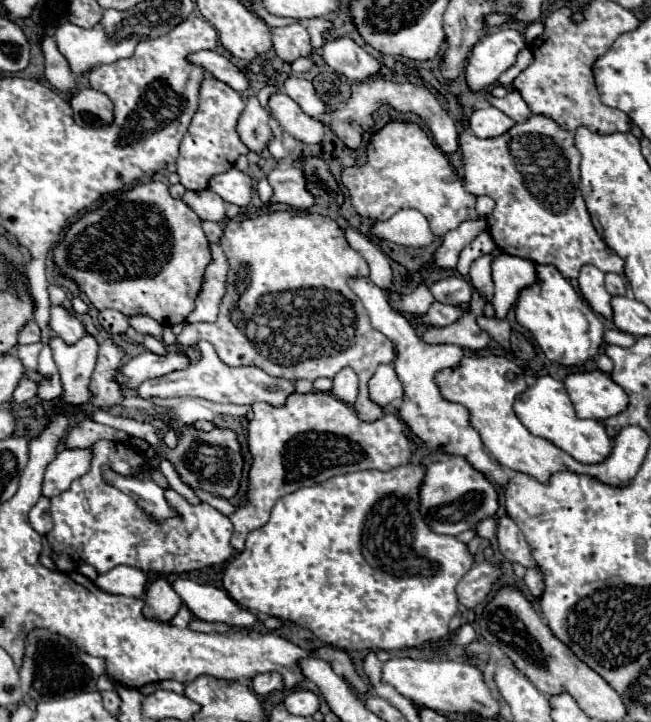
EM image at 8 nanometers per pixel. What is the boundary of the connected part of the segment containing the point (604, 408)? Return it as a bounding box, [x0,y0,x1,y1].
[564,371,628,421]

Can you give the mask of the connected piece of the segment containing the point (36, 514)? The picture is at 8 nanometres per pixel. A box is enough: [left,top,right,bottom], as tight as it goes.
[28,497,52,535]

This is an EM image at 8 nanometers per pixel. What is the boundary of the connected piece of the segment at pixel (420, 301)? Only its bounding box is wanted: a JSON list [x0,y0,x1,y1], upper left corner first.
[388,285,434,313]

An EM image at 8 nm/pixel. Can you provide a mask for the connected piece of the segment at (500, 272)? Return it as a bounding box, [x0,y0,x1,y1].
[492,253,536,319]

